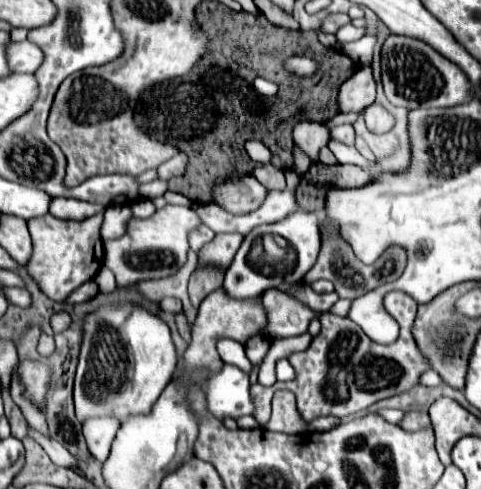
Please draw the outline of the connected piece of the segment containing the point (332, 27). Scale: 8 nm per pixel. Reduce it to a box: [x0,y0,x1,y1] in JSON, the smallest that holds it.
[321,15,351,33]

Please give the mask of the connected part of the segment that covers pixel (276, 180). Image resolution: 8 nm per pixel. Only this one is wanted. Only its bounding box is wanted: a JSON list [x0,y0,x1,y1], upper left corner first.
[253,165,285,191]

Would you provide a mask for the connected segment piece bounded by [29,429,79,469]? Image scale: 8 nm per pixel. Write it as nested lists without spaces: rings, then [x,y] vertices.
[[[29,429],[29,435],[33,435],[33,439],[47,451],[47,455],[51,457],[51,461],[59,467],[67,467],[67,469],[79,469],[75,457],[71,457],[71,453],[67,453],[67,449],[59,443],[55,443],[55,439],[47,439],[39,433],[35,433],[33,429]]]

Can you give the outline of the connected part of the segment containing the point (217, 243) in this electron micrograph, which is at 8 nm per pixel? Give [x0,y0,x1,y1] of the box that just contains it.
[199,233,243,267]

